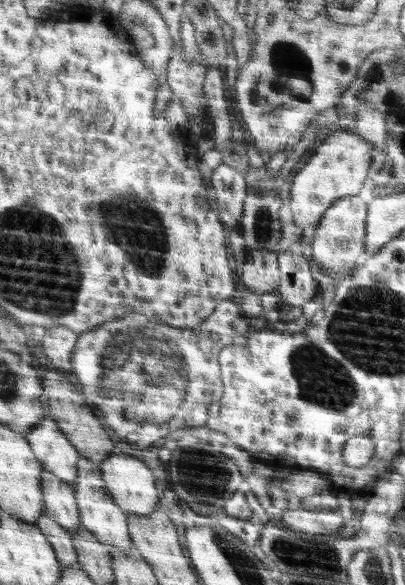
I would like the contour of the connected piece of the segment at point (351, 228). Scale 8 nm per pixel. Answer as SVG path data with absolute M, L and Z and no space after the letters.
M357 195L337 200L322 217L321 224L310 234L312 259L328 277L349 277L370 255L365 250L368 204Z

